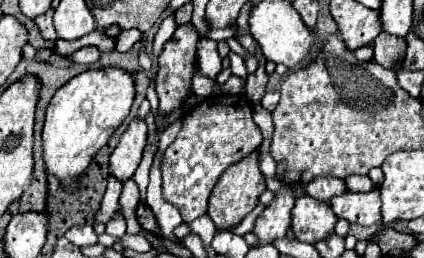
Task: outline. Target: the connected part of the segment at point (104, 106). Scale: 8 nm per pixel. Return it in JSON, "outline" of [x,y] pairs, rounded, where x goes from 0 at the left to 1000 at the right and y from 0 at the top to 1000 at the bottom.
{"outline":[[[276,260],[257,267],[205,267],[153,322],[120,384],[111,415],[106,492],[101,492],[101,624],[111,671],[134,686],[153,740],[177,740],[191,725],[191,686],[200,678],[215,616],[238,570],[252,562],[267,508],[290,477],[314,407],[318,329],[314,298]]]}

